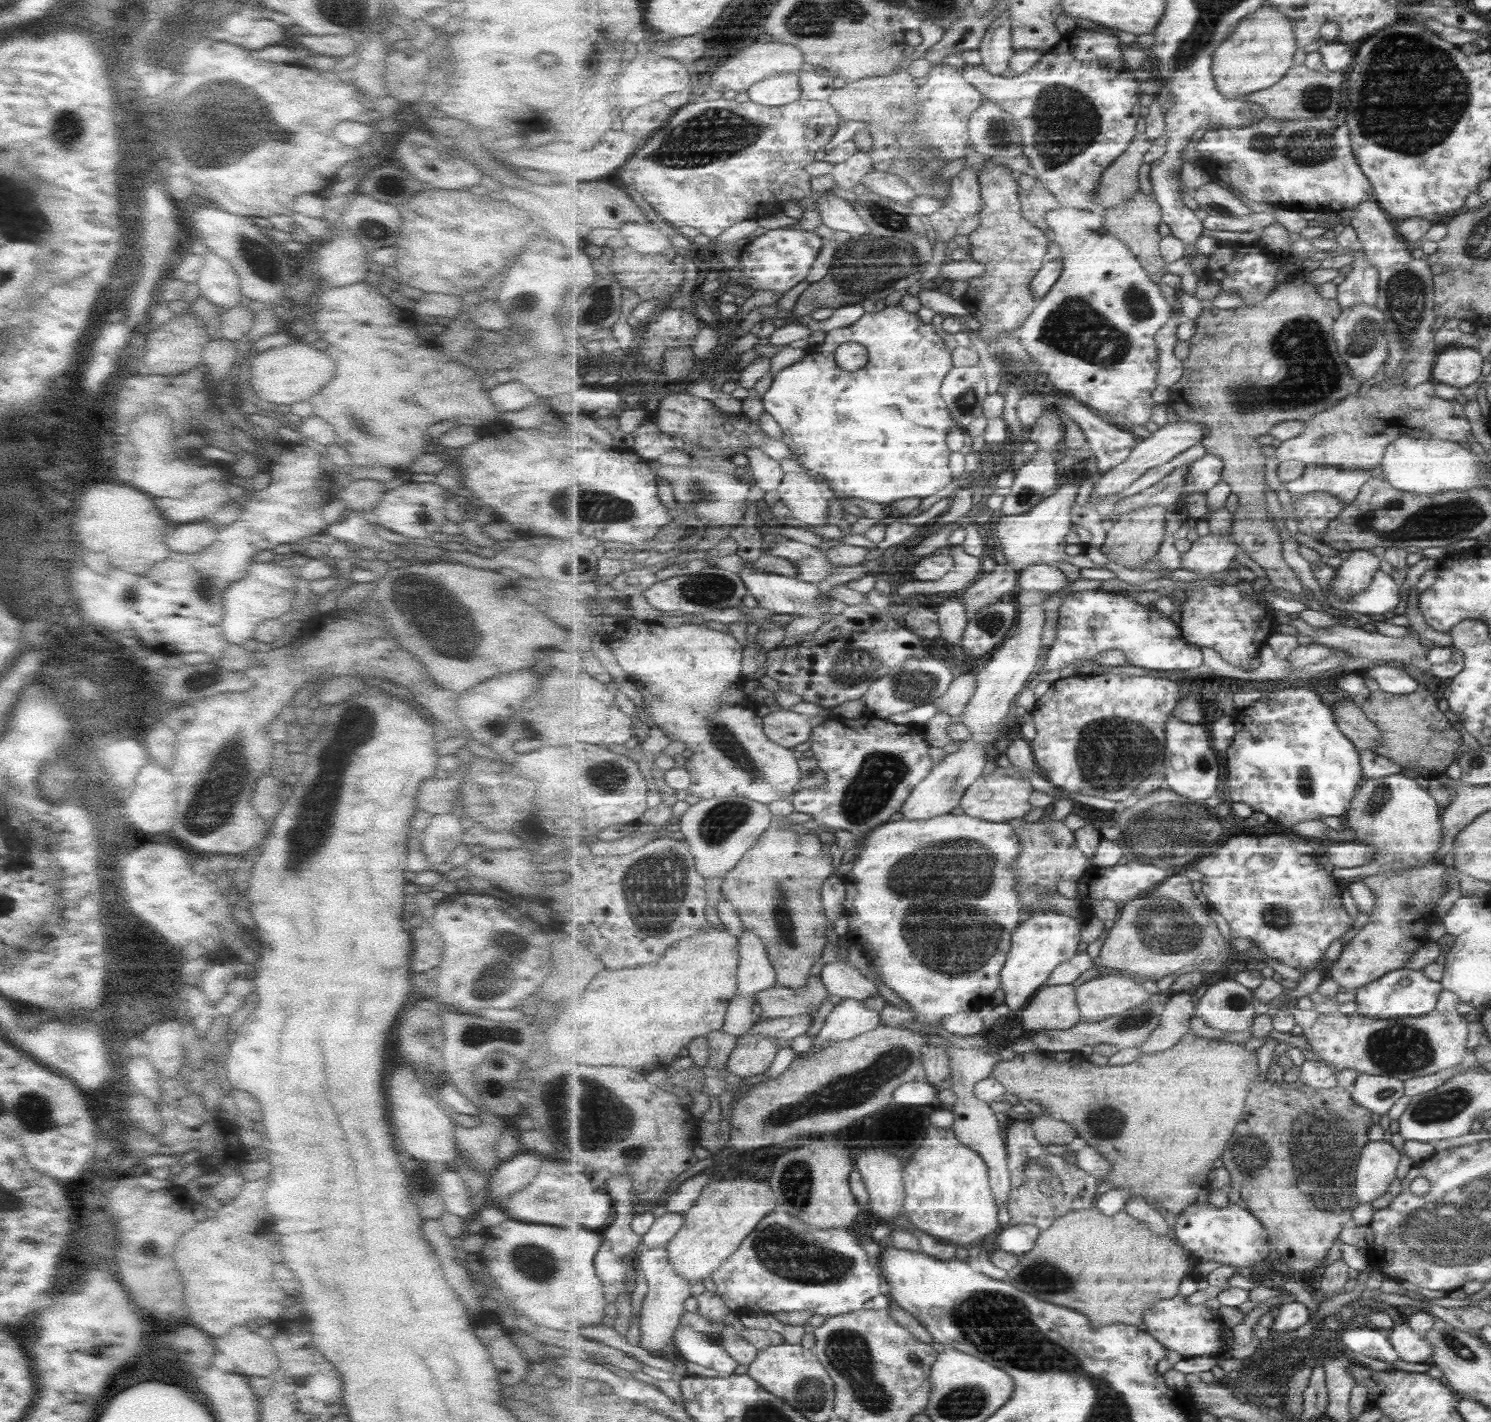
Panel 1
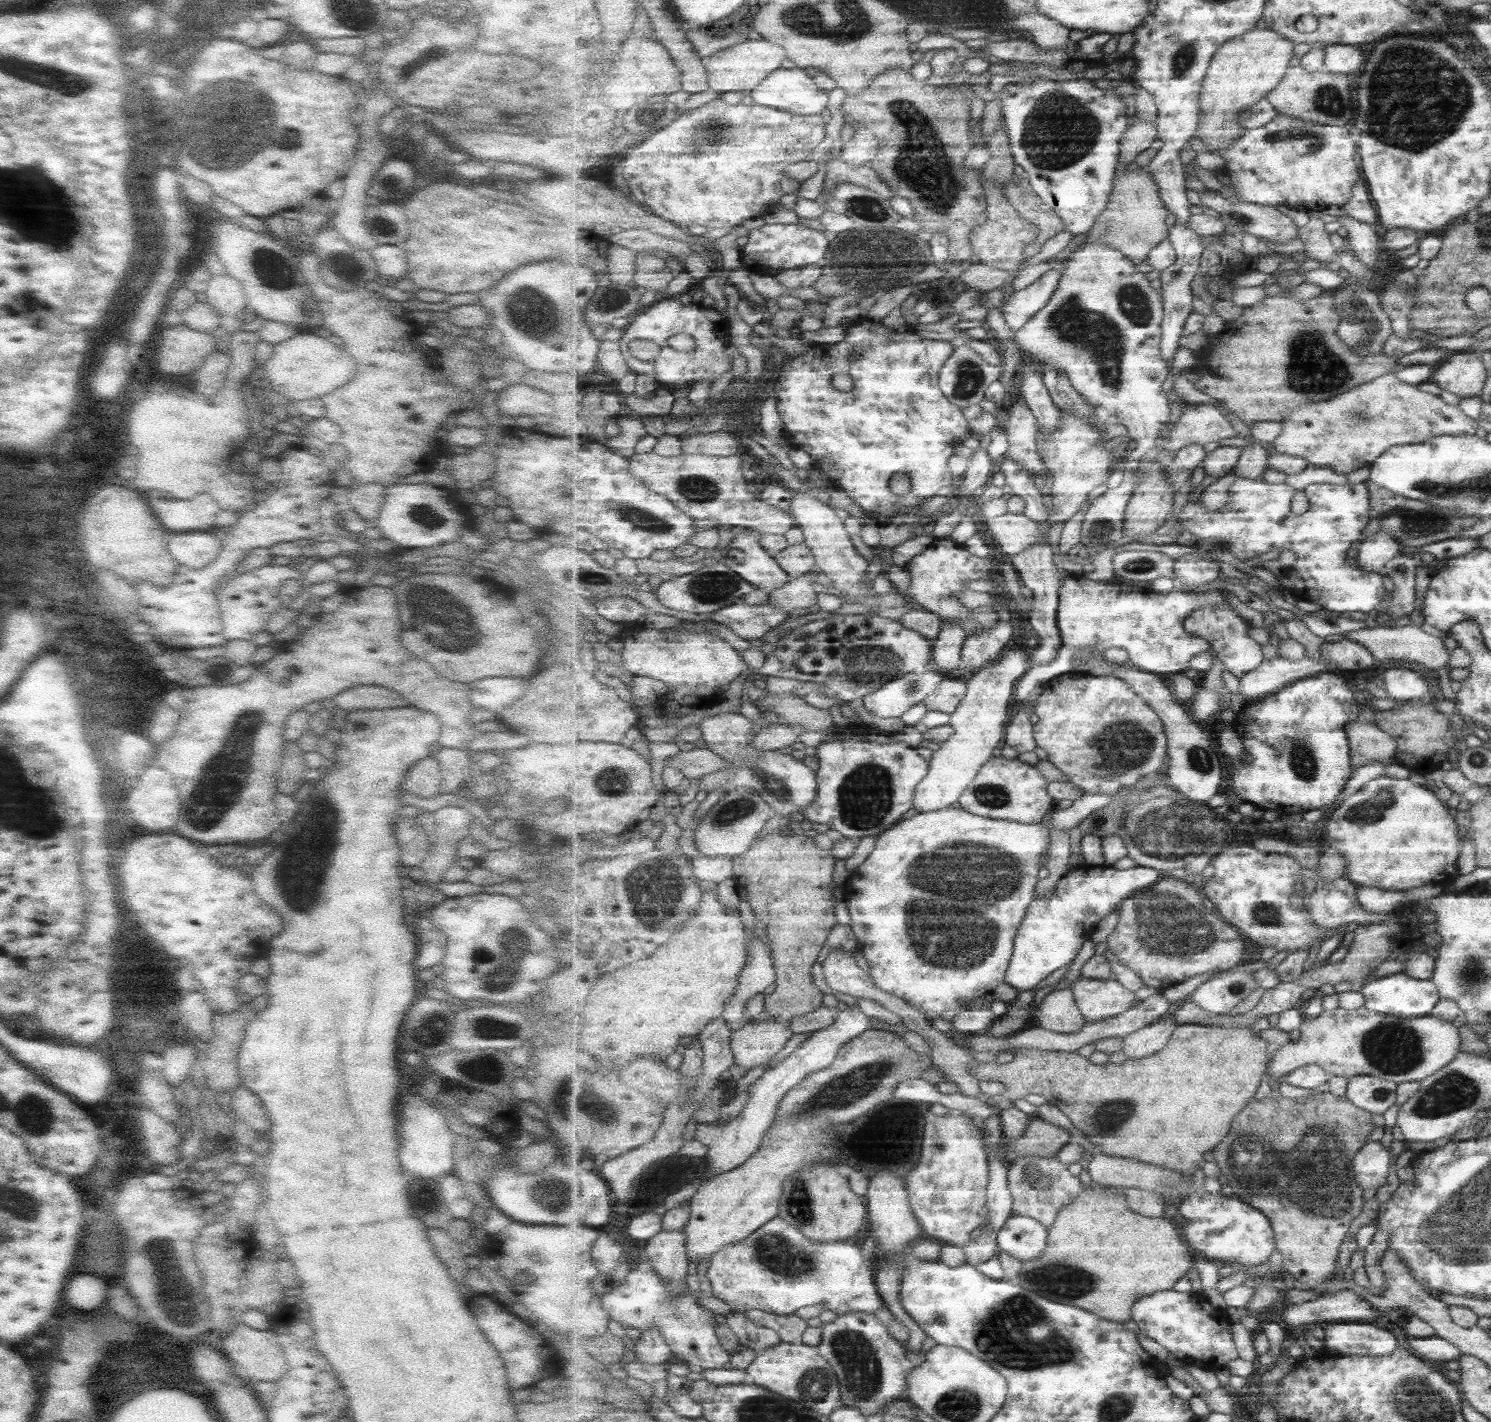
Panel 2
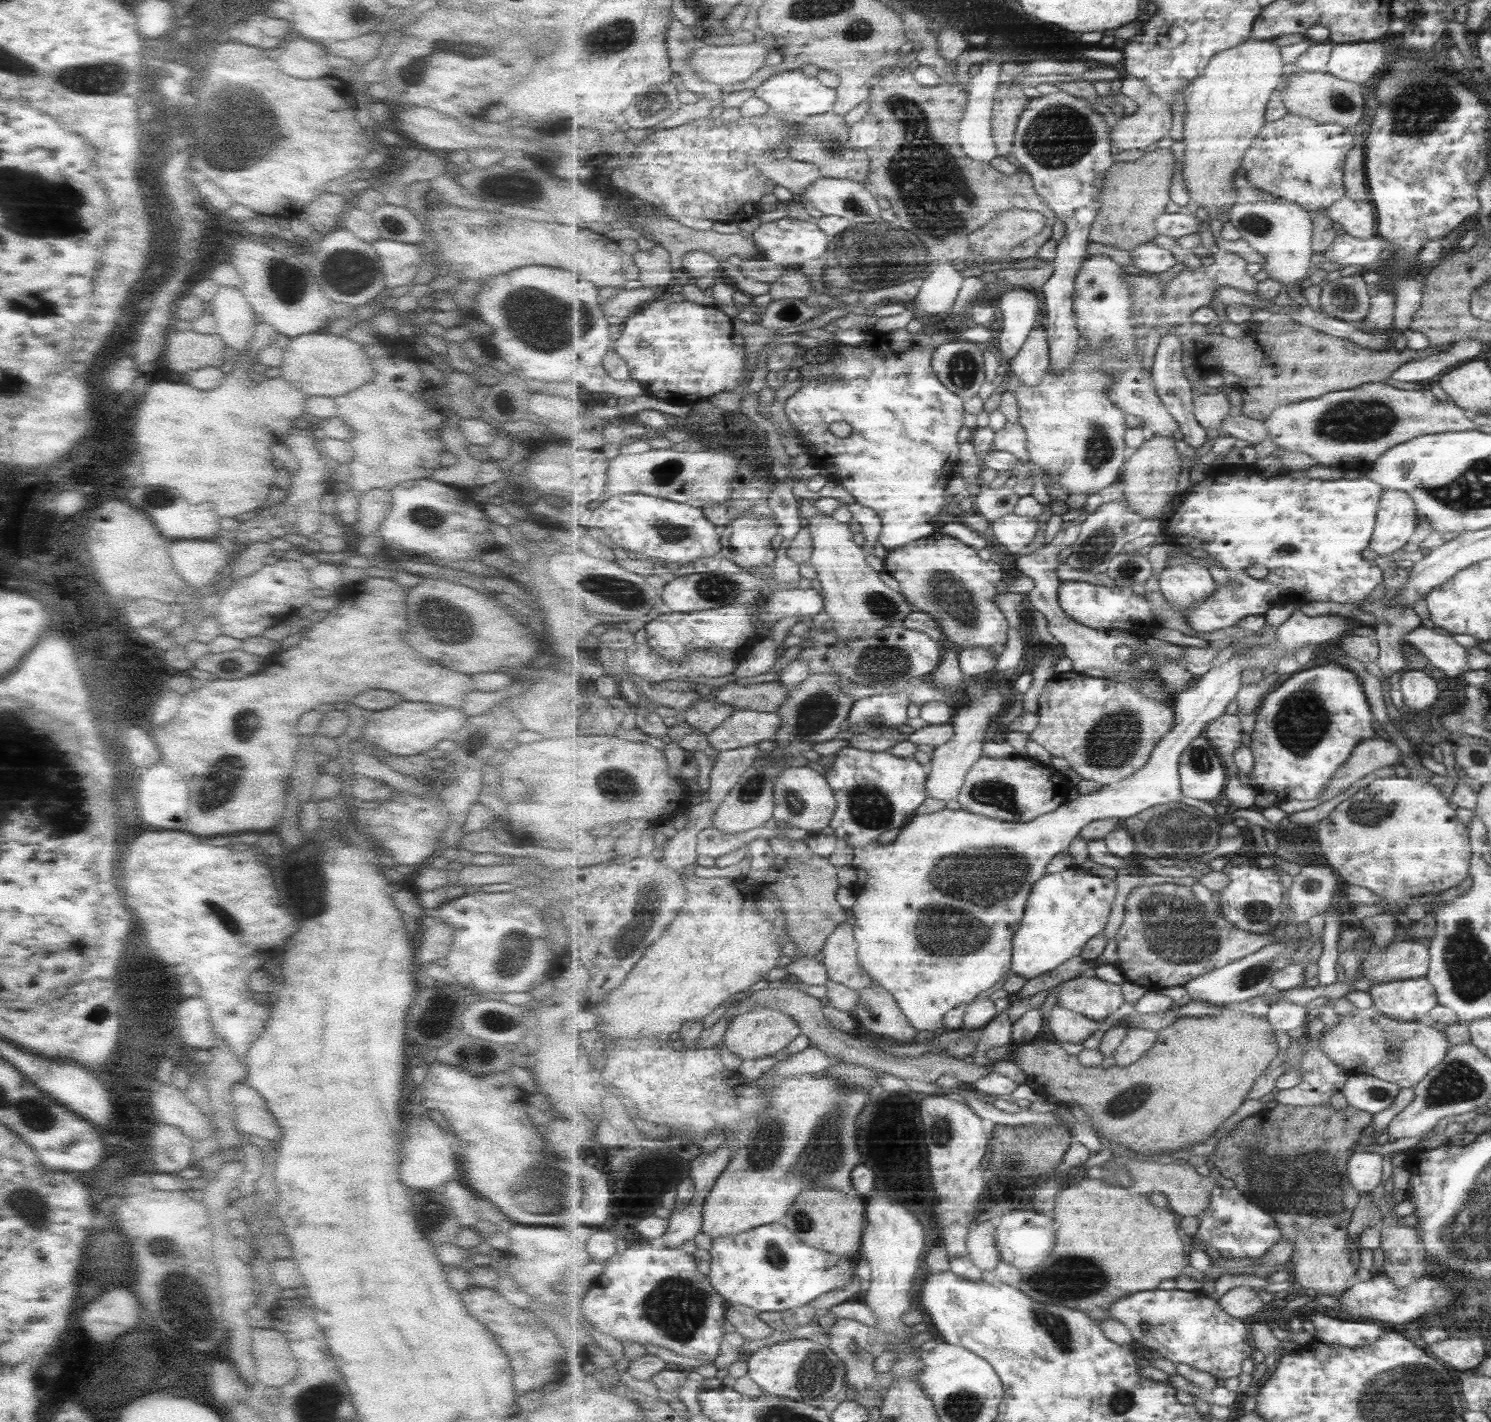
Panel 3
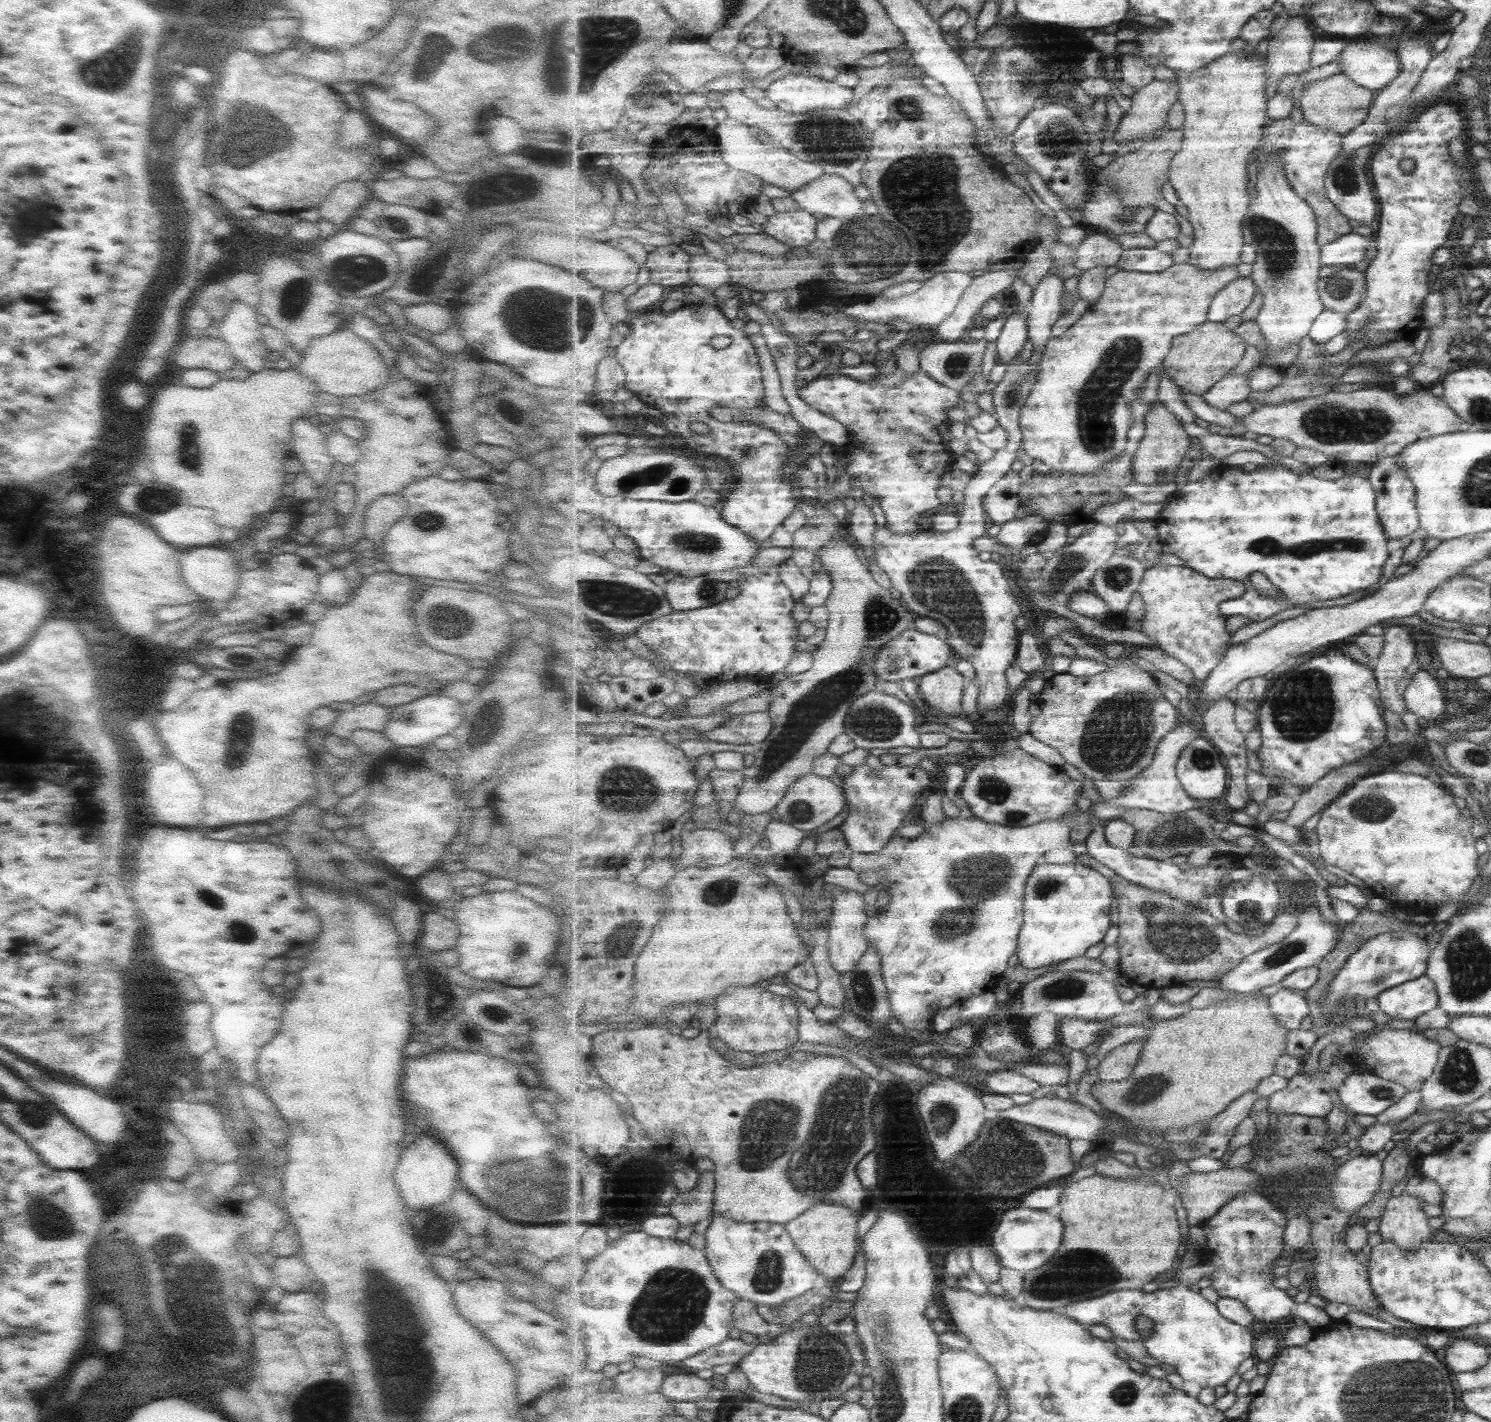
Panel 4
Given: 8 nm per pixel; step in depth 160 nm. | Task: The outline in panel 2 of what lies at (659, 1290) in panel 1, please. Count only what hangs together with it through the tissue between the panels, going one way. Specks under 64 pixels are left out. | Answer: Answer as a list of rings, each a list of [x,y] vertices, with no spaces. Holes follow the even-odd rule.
[[[684,1228],[674,1231],[661,1231],[650,1238],[641,1255],[680,1297],[689,1289],[689,1258],[687,1235]],[[658,1328],[641,1332],[641,1337],[635,1344],[635,1359],[645,1364],[663,1364],[671,1361],[673,1356],[670,1344],[663,1338]]]

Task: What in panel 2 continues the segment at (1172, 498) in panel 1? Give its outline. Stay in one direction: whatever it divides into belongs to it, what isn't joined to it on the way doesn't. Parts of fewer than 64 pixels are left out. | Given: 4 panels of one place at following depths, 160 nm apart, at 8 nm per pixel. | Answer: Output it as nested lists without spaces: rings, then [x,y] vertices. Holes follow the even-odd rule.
[[[1203,444],[1183,445],[1183,448],[1176,452],[1175,458],[1168,460],[1164,467],[1171,486],[1175,490],[1183,488],[1189,480],[1189,476],[1193,474],[1193,470],[1199,466],[1199,462],[1204,462],[1207,454]]]

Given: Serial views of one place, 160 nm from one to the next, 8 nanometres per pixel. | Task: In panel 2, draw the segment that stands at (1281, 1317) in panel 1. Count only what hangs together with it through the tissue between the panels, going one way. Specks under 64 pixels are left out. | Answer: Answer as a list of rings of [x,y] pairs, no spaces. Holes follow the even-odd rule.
[[[1344,1289],[1333,1294],[1318,1293],[1317,1297],[1298,1305],[1289,1304],[1282,1322],[1297,1332],[1314,1323],[1325,1325],[1343,1320],[1375,1320],[1377,1313],[1381,1315],[1383,1311],[1378,1311],[1353,1290]]]

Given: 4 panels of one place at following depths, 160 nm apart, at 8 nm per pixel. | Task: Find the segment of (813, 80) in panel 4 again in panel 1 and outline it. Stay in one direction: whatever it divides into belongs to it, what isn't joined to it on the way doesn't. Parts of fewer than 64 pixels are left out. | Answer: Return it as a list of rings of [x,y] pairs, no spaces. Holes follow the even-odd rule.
[[[776,74],[749,89],[750,101],[779,107],[799,101],[802,97],[800,76],[797,74]]]

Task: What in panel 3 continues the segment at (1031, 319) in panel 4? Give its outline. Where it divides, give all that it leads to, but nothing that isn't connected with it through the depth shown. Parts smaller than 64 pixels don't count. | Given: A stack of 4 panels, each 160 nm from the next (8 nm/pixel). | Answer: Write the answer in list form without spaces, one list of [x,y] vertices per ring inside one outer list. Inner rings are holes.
[[[1038,322],[1019,354],[1009,360],[1009,368],[1023,385],[1034,387],[1041,384],[1051,363],[1048,329]]]

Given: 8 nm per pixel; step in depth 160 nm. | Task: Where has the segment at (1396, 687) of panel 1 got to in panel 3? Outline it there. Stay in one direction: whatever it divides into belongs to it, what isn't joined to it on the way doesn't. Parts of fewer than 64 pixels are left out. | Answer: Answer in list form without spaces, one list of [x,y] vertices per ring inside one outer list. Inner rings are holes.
[[[1411,670],[1399,675],[1396,687],[1400,689],[1404,704],[1420,713],[1431,713],[1439,698],[1439,684],[1422,670]]]

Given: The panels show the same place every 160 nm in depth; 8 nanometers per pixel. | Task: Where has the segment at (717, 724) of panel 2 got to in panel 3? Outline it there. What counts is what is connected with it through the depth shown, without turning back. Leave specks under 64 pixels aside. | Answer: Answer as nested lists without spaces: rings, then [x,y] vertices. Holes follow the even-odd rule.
[[[807,765],[788,767],[778,776],[774,799],[776,800],[774,819],[777,822],[808,830],[811,834],[818,834],[820,830],[830,826],[838,805],[834,788],[831,788],[826,776],[821,776]]]

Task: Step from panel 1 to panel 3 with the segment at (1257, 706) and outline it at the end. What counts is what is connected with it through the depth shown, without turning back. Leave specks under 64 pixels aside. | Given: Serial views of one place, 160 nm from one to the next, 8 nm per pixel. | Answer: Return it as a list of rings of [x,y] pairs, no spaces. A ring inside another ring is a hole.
[[[1336,662],[1287,675],[1265,695],[1262,705],[1255,713],[1256,721],[1251,744],[1255,766],[1251,775],[1243,775],[1248,784],[1258,792],[1275,792],[1280,801],[1313,800],[1319,798],[1335,772],[1342,768],[1360,742],[1379,736],[1376,718],[1371,712],[1370,702],[1361,679],[1349,667]]]

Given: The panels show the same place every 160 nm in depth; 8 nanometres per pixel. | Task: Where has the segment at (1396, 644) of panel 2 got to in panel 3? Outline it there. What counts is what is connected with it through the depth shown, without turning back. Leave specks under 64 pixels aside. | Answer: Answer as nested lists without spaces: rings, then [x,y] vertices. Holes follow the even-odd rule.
[[[1422,626],[1403,637],[1403,642],[1416,648],[1431,665],[1441,669],[1451,678],[1461,677],[1469,672],[1467,647],[1457,644],[1452,635],[1443,636],[1431,628]]]

